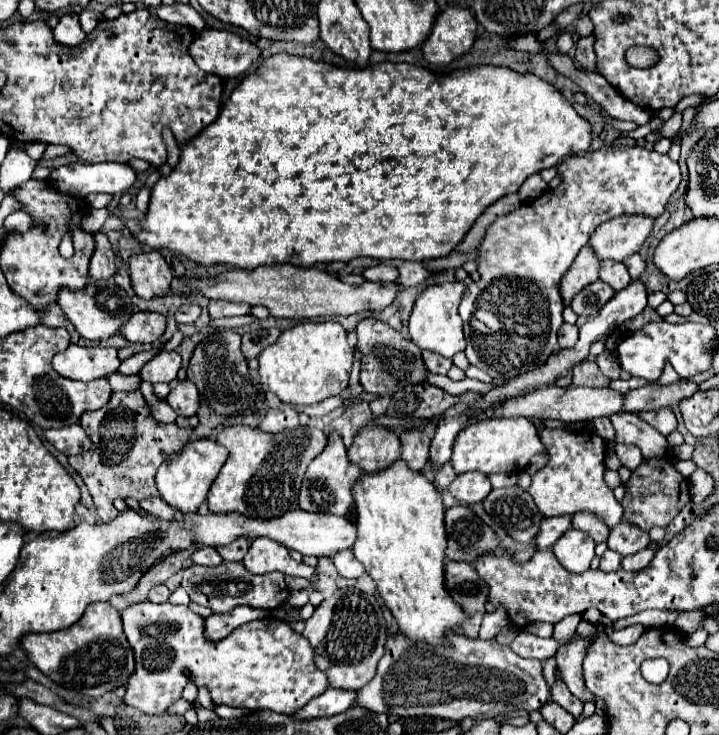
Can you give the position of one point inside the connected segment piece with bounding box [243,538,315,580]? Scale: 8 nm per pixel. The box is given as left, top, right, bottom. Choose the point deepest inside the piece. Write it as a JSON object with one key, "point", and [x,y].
{"point":[265,555]}

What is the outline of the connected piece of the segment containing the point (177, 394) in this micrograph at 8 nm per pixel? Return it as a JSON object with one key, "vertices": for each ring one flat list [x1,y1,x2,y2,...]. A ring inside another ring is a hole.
{"vertices":[[191,380,179,382,167,396,167,404,179,414,179,416,195,416,199,408,199,392]]}

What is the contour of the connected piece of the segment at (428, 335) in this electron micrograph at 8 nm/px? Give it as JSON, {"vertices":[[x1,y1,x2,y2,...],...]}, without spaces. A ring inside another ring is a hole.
{"vertices":[[445,282,429,286,415,302,411,318,409,318,409,334,411,340,429,352,437,352,445,358,453,358,453,354,465,350,465,334,463,334,463,320,457,314,459,300,463,296,467,282]]}

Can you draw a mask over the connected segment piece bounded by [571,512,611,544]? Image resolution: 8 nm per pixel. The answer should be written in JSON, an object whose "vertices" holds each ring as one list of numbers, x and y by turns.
{"vertices":[[579,512,575,516,571,516,571,522,573,522,573,528,589,534,595,544,601,544,607,540,609,536,609,528,603,524,603,520,599,520,595,514,589,514,589,512]]}

